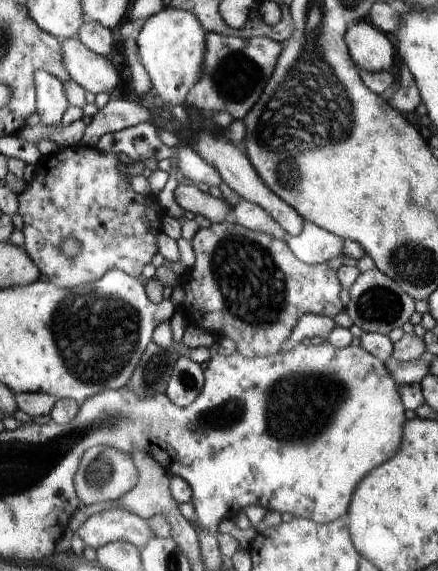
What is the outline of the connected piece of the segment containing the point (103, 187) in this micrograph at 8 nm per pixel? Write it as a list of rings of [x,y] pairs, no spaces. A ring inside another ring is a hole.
[[[80,145],[60,147],[58,151],[49,155],[49,157],[42,157],[36,164],[35,178],[27,183],[27,190],[18,194],[18,213],[23,217],[24,227],[21,230],[24,235],[24,250],[28,256],[35,262],[35,265],[40,269],[42,277],[47,279],[52,284],[60,288],[70,288],[97,281],[103,277],[109,270],[118,269],[127,273],[128,276],[142,277],[141,271],[148,263],[151,263],[153,255],[158,252],[156,235],[162,231],[162,221],[165,216],[164,210],[159,205],[157,199],[153,196],[143,196],[135,193],[130,186],[131,176],[121,175],[119,170],[124,169],[127,165],[120,163],[117,160],[117,155],[106,154],[97,147],[81,147]],[[67,236],[73,236],[81,244],[81,255],[79,257],[69,259],[63,255],[61,251],[61,241]]]

